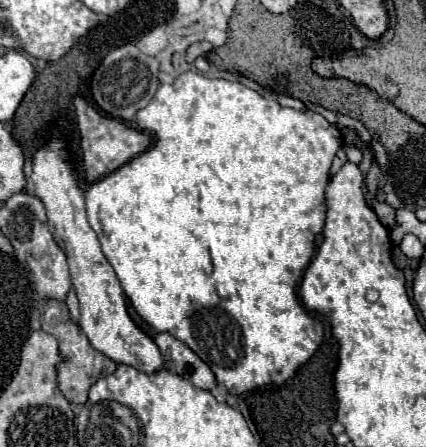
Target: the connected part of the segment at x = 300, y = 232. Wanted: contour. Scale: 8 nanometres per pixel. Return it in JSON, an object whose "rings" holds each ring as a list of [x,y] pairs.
{"rings":[[[185,71],[173,83],[163,83],[147,107],[135,115],[137,129],[149,131],[153,143],[143,153],[129,159],[117,171],[91,183],[85,191],[87,219],[97,233],[107,261],[113,265],[125,295],[129,297],[135,311],[157,331],[171,333],[183,341],[195,355],[199,355],[215,373],[217,383],[225,385],[233,395],[257,389],[261,385],[285,383],[295,371],[309,361],[323,341],[323,325],[313,317],[297,297],[297,285],[315,253],[315,237],[325,225],[325,197],[323,191],[329,183],[329,167],[343,145],[343,133],[331,125],[325,117],[313,111],[297,111],[283,107],[273,99],[261,97],[257,91],[225,79],[207,79],[201,73]]]}

